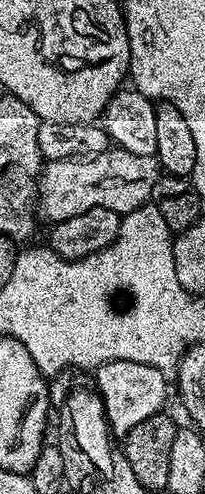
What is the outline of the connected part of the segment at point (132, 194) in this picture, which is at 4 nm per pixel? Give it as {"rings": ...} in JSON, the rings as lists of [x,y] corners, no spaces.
{"rings":[[[100,149],[98,154],[82,160],[44,165],[37,183],[37,210],[42,217],[44,214],[48,218],[48,223],[81,216],[81,212],[89,212],[89,208],[109,208],[122,216],[151,202],[151,193],[161,177],[159,159],[137,156],[128,150],[110,149]]]}

